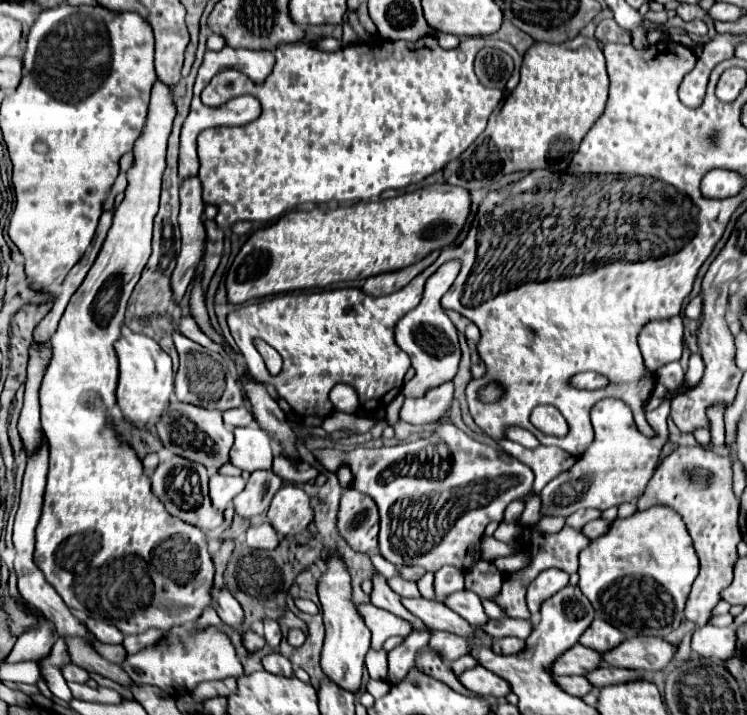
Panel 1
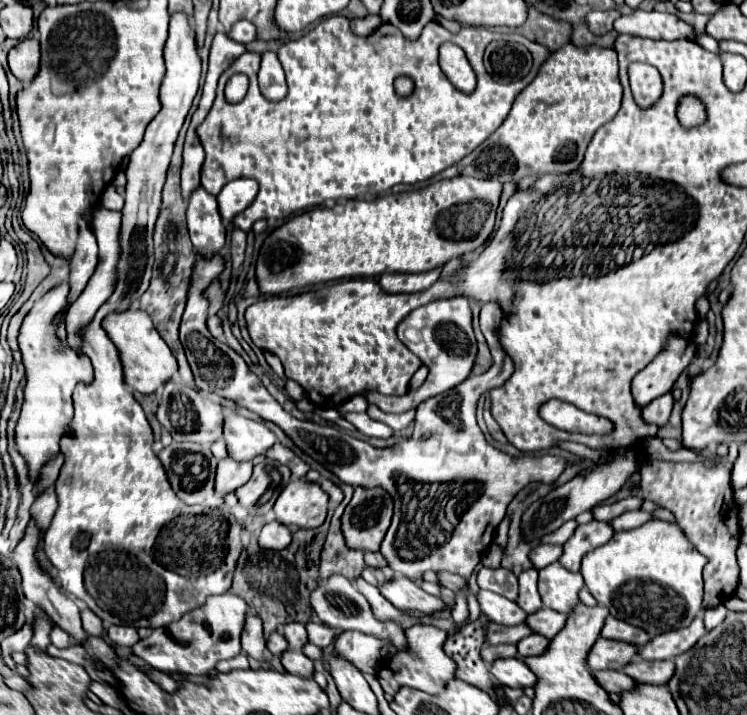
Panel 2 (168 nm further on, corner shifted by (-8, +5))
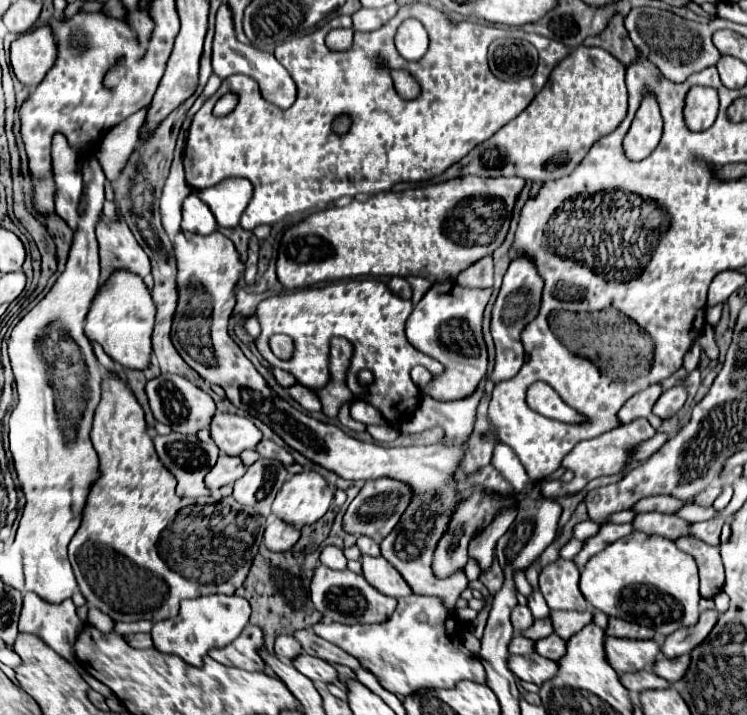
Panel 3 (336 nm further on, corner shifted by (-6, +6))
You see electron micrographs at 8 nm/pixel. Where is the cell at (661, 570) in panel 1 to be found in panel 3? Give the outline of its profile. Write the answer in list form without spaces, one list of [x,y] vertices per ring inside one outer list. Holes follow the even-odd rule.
[[[634,531],[594,555],[582,569],[580,591],[594,609],[608,617],[620,617],[652,627],[660,639],[680,627],[698,623],[700,615],[696,561],[690,561],[688,553],[682,553],[674,541],[660,535]]]

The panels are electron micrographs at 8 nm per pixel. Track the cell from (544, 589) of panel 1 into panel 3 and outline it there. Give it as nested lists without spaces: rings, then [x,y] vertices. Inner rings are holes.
[[[558,559],[540,573],[540,591],[552,611],[586,611],[588,603],[578,589],[580,571],[574,561]]]

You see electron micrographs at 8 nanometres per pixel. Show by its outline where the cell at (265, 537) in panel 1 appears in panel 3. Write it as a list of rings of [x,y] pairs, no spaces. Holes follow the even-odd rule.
[[[274,519],[264,531],[264,545],[270,551],[288,551],[300,539],[300,531],[280,519]]]

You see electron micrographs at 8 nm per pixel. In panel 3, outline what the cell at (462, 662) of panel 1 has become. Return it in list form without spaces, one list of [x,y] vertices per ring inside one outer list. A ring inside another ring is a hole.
[[[516,635],[514,641],[510,643],[510,653],[512,655],[530,655],[530,653],[534,653],[534,641]]]

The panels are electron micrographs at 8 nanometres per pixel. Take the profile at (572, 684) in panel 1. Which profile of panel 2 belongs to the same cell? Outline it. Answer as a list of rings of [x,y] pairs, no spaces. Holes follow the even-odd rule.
[[[602,670],[602,672],[592,672],[592,676],[596,678],[596,682],[600,682],[600,686],[604,686],[604,690],[608,692],[624,692],[636,686],[636,682],[632,678],[628,678],[626,674],[618,672],[618,670]]]

